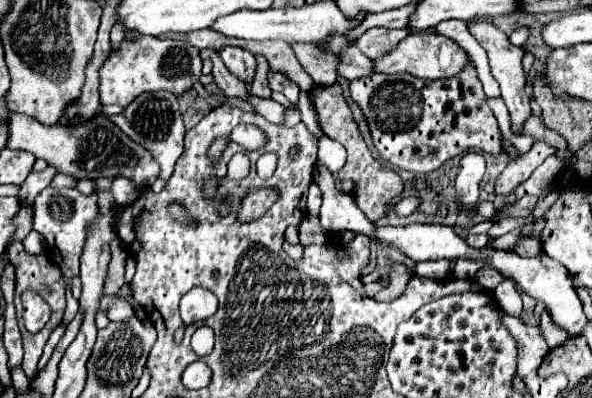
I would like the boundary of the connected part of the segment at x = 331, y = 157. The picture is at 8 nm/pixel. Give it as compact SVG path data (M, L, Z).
M322 136L320 138L320 144L318 144L318 160L332 172L336 174L342 166L344 166L344 160L346 160L346 152L344 148L330 140L328 136Z

